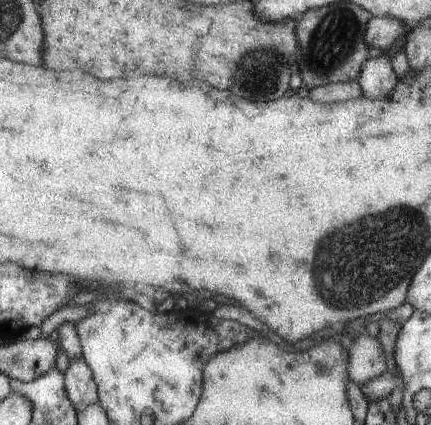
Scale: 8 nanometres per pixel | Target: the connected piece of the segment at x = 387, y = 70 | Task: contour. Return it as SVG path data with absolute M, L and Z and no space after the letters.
M375 57L375 59L369 59L367 63L363 63L357 81L359 81L361 93L363 93L361 97L367 97L371 101L385 99L387 95L393 93L393 87L397 85L391 65L385 57Z

